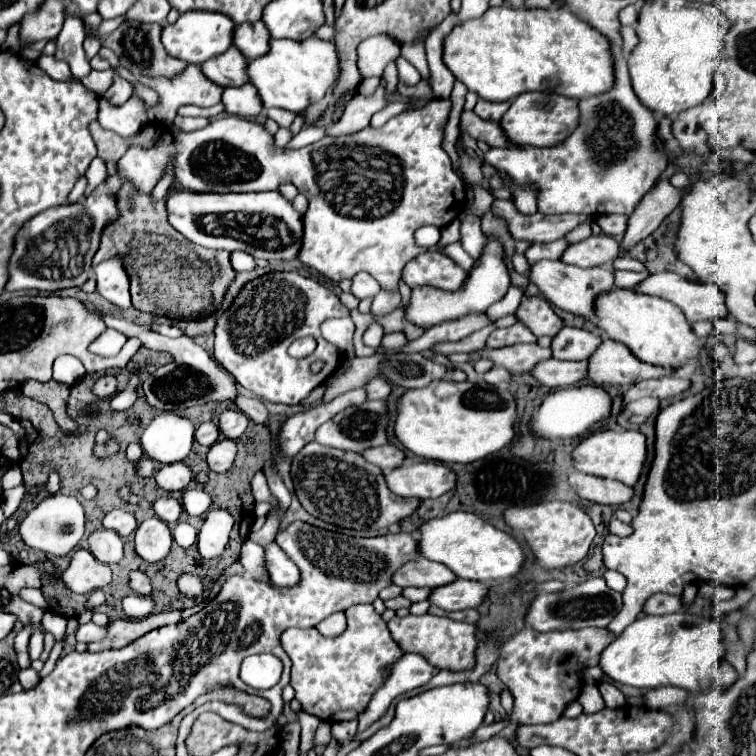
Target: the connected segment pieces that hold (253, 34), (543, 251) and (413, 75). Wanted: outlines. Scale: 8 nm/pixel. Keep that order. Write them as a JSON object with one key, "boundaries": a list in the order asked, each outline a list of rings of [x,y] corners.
{"boundaries":[[[[262,21],[258,23],[242,23],[236,27],[234,45],[240,49],[240,53],[252,61],[270,49],[270,33]]],[[[564,239],[560,241],[550,241],[550,243],[532,243],[528,249],[526,249],[526,259],[532,263],[532,261],[538,261],[538,259],[560,259],[560,255],[564,253],[564,249],[568,247],[568,243]]],[[[398,57],[396,63],[398,63],[398,77],[402,83],[416,85],[416,81],[420,81],[420,73],[412,63],[408,63],[404,57]]]]}

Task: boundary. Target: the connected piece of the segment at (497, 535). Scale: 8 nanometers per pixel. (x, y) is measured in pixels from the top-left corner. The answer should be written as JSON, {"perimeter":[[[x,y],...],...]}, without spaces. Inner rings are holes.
{"perimeter":[[[456,511],[422,523],[418,541],[422,557],[444,563],[448,569],[452,569],[452,573],[456,573],[456,577],[462,579],[476,579],[476,581],[512,579],[522,571],[526,563],[524,549],[512,535],[496,529],[482,517],[466,511]]]}

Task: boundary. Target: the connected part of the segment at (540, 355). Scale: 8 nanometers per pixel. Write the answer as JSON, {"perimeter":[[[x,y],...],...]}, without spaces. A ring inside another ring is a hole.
{"perimeter":[[[538,343],[512,345],[512,347],[502,347],[502,349],[482,349],[480,353],[482,357],[492,359],[498,367],[504,367],[512,373],[530,373],[536,363],[552,357],[552,349],[540,347]]]}

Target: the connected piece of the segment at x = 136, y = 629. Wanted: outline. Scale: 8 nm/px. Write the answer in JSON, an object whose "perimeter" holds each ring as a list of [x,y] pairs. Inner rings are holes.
{"perimeter":[[[170,611],[170,613],[152,613],[144,619],[118,619],[118,621],[110,621],[110,633],[106,635],[106,639],[98,641],[98,643],[90,643],[88,651],[104,651],[104,649],[122,649],[126,645],[130,645],[132,641],[136,641],[138,637],[142,637],[144,633],[158,629],[162,625],[170,625],[170,623],[180,623],[182,621],[182,613],[180,611]]]}

